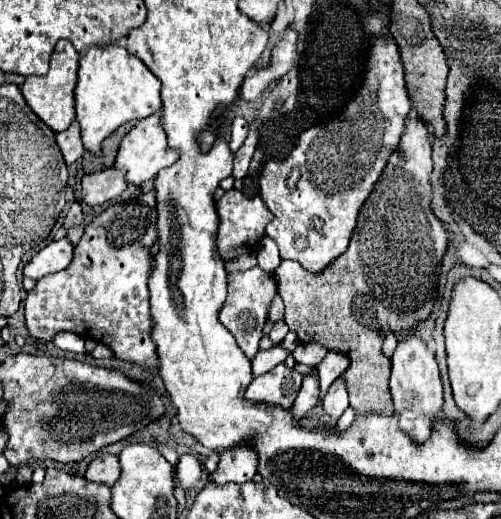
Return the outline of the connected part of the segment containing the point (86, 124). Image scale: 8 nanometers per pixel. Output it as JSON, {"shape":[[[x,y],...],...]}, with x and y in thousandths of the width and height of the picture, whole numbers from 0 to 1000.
{"shape":[[[214,87],[214,91],[178,91],[158,118],[158,152],[150,168],[150,229],[162,241],[162,272],[174,295],[202,299],[202,276],[242,241],[257,233],[277,233],[297,222],[321,214],[321,156],[305,148],[305,141],[289,129],[289,121],[265,110],[242,87]]]}

